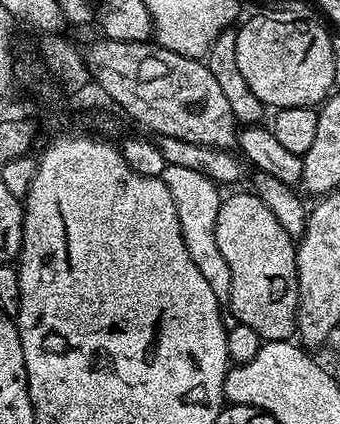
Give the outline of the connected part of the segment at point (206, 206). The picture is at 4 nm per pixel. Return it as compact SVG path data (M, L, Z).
M167 164L163 172L165 187L169 187L169 195L173 195L173 204L177 206L177 219L181 223L181 235L185 239L185 247L189 247L189 259L197 263L197 271L209 283L213 295L217 295L220 306L227 307L231 303L231 280L229 279L229 263L221 256L217 247L217 215L221 204L220 186L210 181L201 171L193 171L190 167L173 167Z

